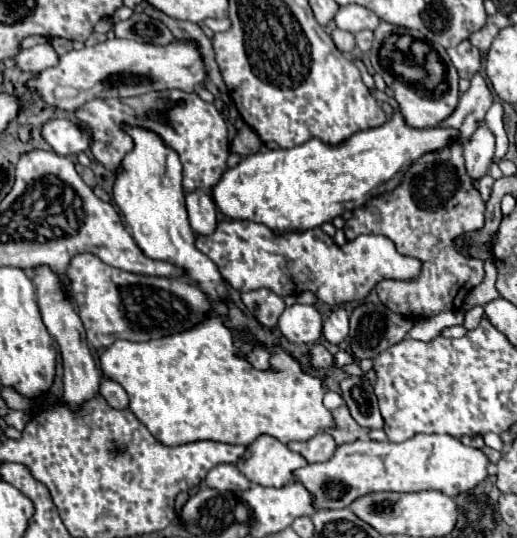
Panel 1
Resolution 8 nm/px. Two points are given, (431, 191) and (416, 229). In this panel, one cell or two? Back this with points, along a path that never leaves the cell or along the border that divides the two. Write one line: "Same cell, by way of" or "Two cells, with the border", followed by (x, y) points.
Same cell, by way of (419, 230)

